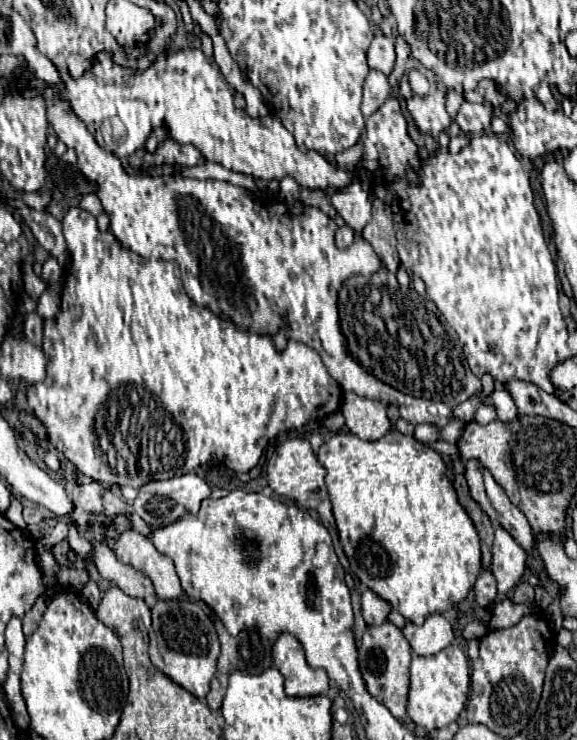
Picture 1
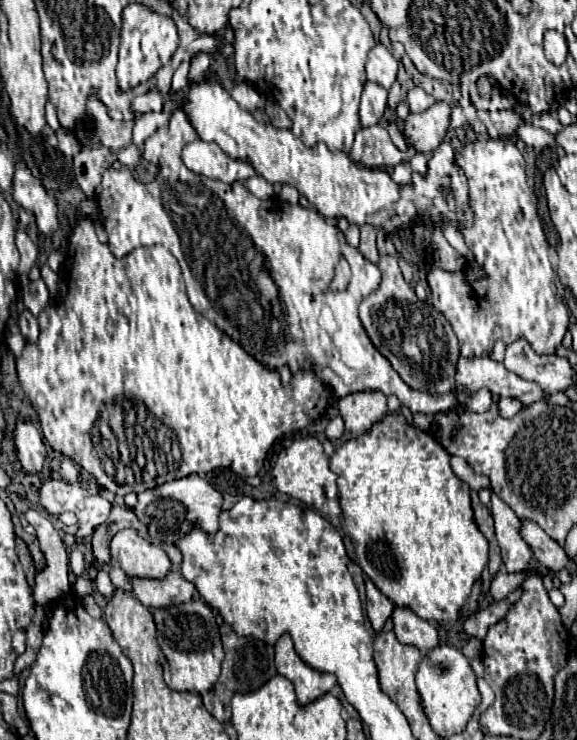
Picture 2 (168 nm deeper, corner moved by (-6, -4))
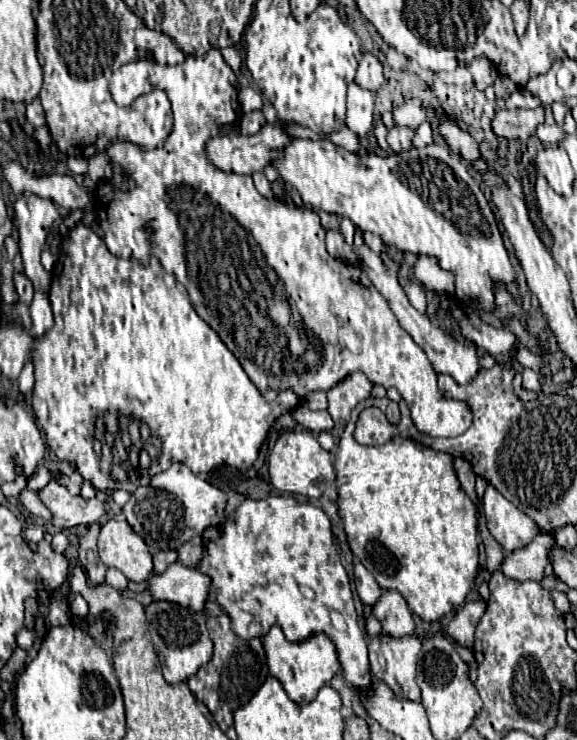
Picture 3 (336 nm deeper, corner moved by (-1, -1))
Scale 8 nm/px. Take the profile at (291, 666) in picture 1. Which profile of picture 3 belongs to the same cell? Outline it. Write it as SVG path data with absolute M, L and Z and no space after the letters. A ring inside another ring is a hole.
M273 626L263 636L263 648L267 654L269 672L283 684L287 696L297 704L311 702L319 688L325 686L341 668L335 644L325 634L313 634L301 642L289 642L279 626Z

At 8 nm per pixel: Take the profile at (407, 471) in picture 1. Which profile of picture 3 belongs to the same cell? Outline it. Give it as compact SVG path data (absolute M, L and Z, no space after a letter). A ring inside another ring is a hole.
M389 398L361 400L353 410L349 424L345 426L335 456L337 472L337 506L345 526L345 534L353 554L361 564L375 576L383 590L397 590L407 600L411 612L425 622L439 620L451 614L465 602L479 568L479 546L477 546L477 508L473 500L463 492L457 474L453 470L453 456L447 452L431 450L409 438L395 436L383 446L361 446L353 438L355 422L365 406L379 406L387 420L400 421L398 403Z

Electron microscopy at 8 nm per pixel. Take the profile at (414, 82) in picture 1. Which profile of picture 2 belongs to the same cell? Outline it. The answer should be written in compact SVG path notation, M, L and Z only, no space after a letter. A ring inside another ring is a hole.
M414 87L408 91L408 97L406 97L408 105L410 105L410 111L412 113L420 113L420 111L426 111L428 107L432 107L436 103L436 99L432 95L428 95L422 87Z

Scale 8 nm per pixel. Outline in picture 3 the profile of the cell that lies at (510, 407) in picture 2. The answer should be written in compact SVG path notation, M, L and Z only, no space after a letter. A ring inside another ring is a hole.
M525 368L523 370L523 388L531 390L531 392L541 392L543 390L543 378L539 372Z

